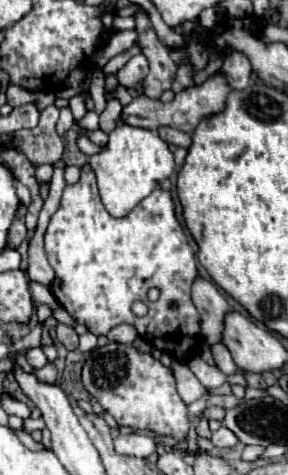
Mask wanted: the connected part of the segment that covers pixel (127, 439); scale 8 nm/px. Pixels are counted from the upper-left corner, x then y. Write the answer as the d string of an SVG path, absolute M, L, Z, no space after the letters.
M132 433L132 435L118 435L114 439L114 447L116 447L116 453L146 459L148 455L154 453L156 443L154 443L154 439L150 435Z

